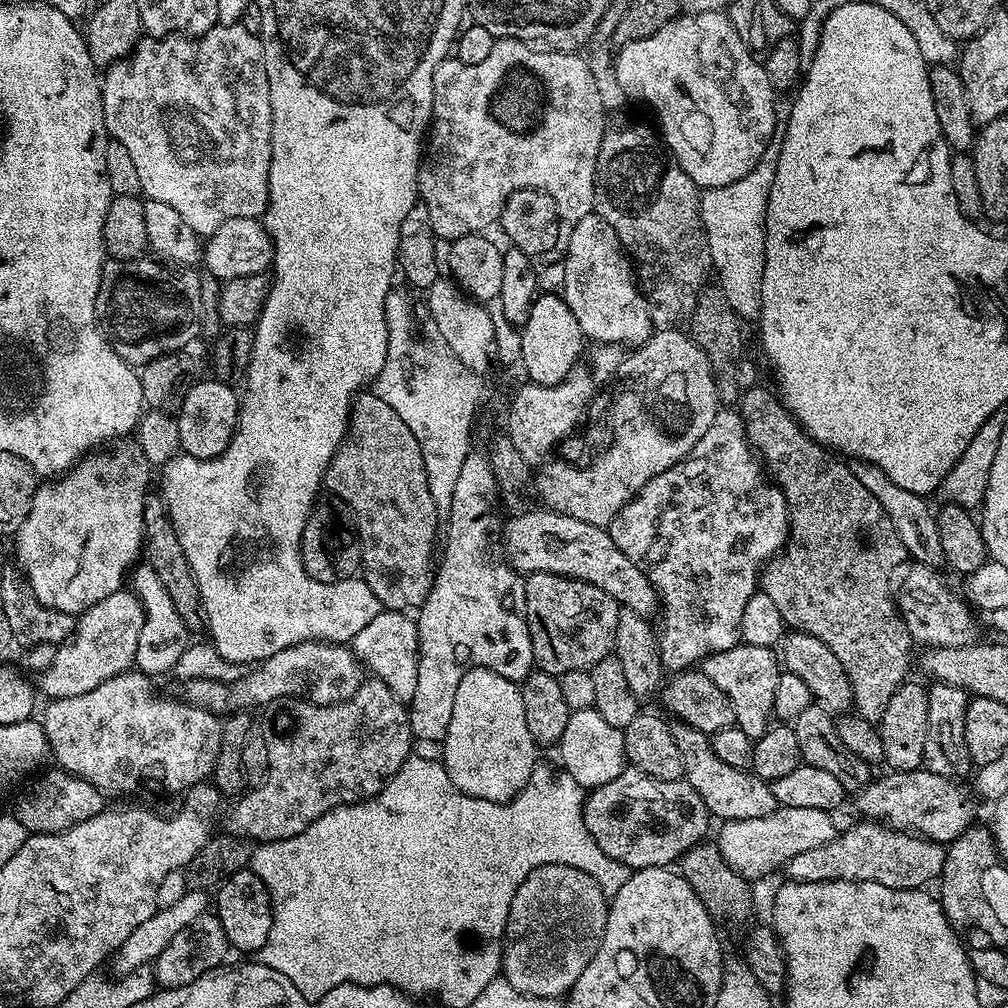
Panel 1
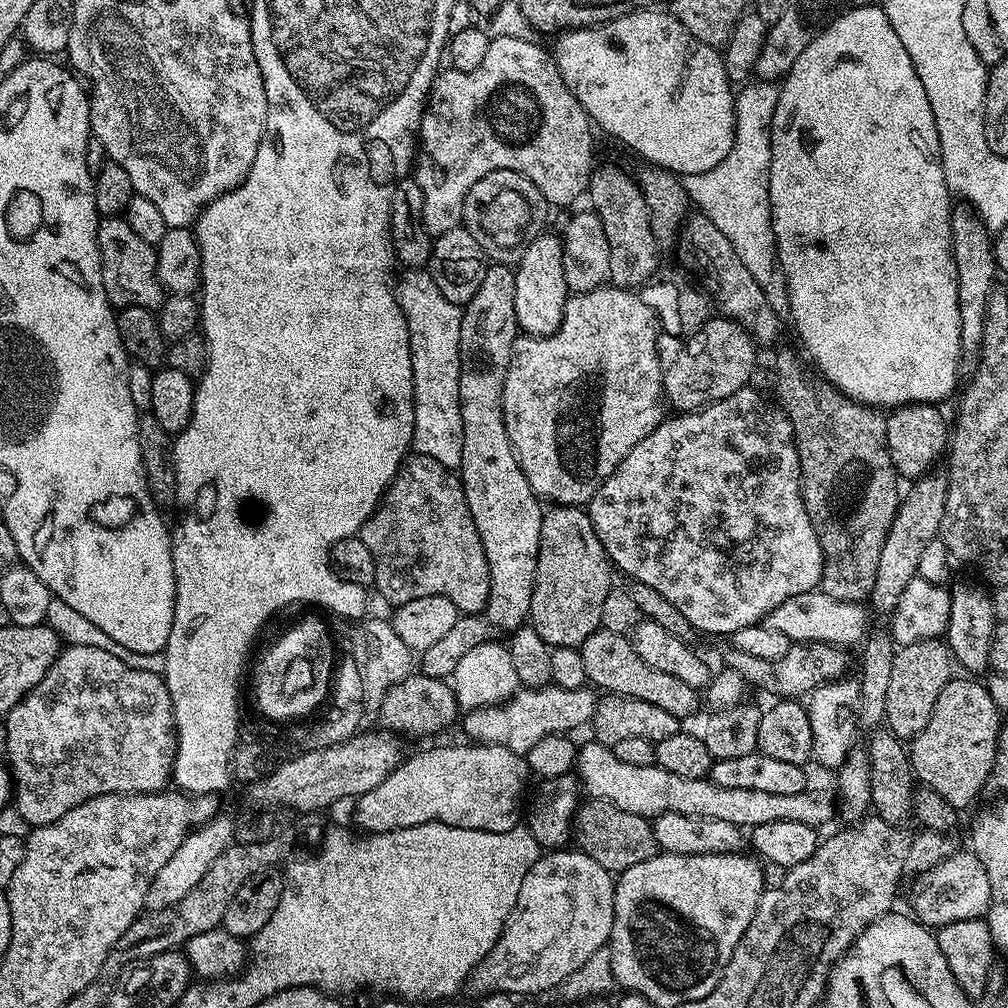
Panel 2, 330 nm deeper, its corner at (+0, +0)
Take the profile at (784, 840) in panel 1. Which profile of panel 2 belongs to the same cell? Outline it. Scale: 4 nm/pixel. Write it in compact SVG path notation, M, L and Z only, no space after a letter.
M970 850L953 851L952 855L944 857L942 862L938 862L932 868L919 873L915 877L916 885L912 888L912 908L915 919L921 924L927 924L933 930L939 930L944 924L958 922L959 920L979 920L987 917L990 906L990 878L986 878L986 870L982 867L982 862Z

